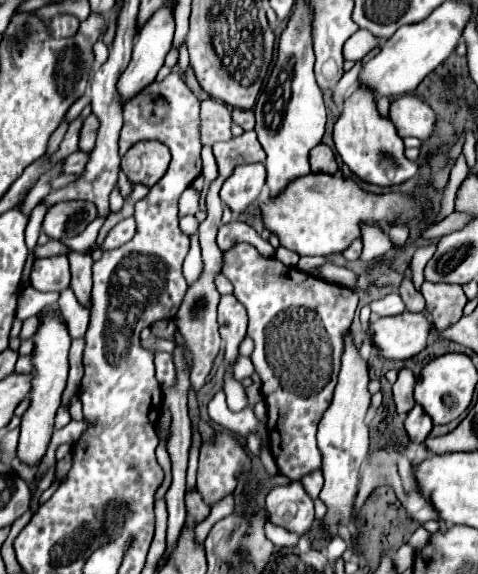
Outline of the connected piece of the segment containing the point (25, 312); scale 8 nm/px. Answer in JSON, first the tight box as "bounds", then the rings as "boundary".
{"bounds":[16,286,60,322],"boundary":[[[32,286],[23,290],[19,296],[16,317],[22,322],[32,315],[37,315],[44,307],[57,307],[60,293],[58,292],[39,292]]]}

